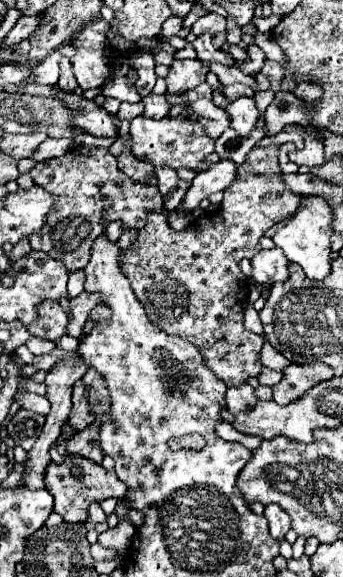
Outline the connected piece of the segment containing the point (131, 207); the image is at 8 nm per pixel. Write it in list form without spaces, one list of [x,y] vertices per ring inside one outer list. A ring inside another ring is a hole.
[[[75,145],[63,157],[37,163],[29,175],[33,183],[55,195],[55,209],[49,211],[45,225],[39,233],[31,235],[31,247],[35,251],[47,251],[53,259],[65,263],[67,271],[77,271],[87,265],[91,255],[91,243],[105,231],[105,225],[121,221],[123,229],[143,229],[147,211],[161,211],[163,197],[157,189],[157,177],[149,177],[147,183],[139,183],[117,169],[115,157],[101,147]]]

